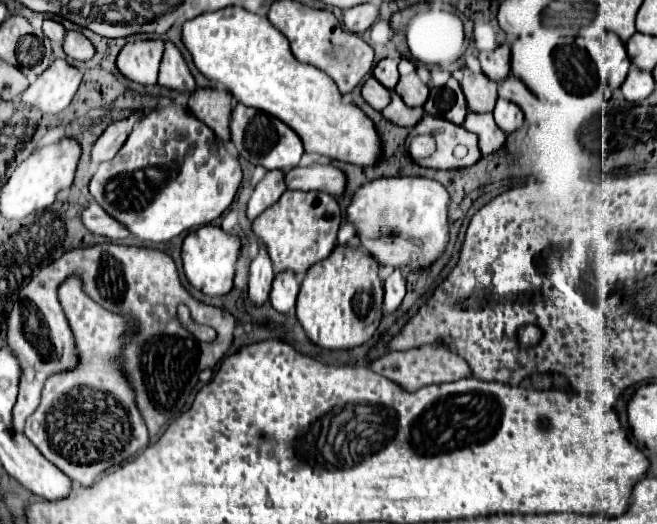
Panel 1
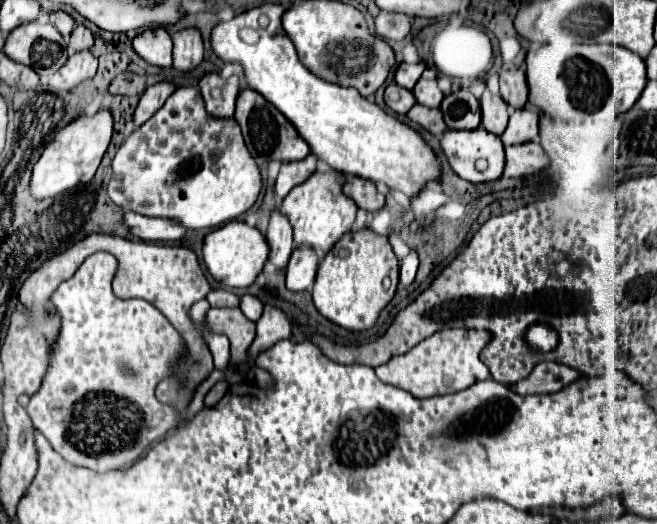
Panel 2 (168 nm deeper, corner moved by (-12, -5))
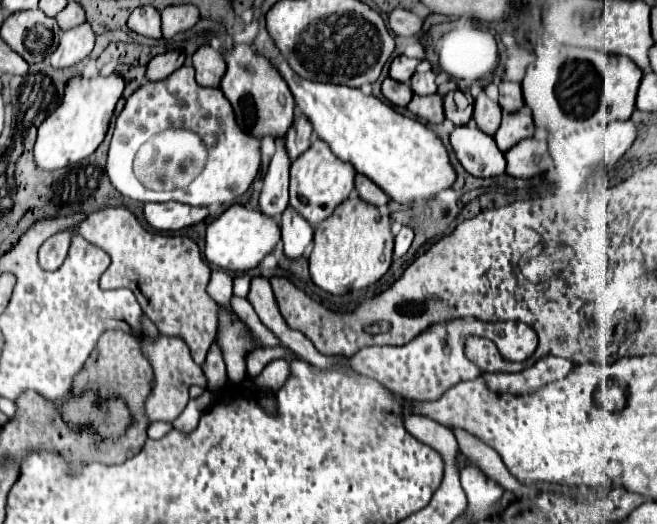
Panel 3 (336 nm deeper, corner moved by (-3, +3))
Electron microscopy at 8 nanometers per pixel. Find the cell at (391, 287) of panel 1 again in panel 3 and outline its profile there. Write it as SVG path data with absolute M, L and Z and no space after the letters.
M401 227L401 231L395 235L395 259L403 257L407 249L411 247L413 241L413 229L411 227Z

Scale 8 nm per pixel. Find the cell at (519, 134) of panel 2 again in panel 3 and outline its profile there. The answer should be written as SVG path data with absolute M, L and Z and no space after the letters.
M523 107L515 113L503 113L501 127L495 133L495 141L497 141L497 147L505 153L517 141L527 139L531 135L533 135L533 117L531 117L529 107Z

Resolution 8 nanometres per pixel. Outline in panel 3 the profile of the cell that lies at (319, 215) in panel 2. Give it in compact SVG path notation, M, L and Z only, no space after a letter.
M313 137L311 147L291 165L291 185L289 185L291 201L289 205L303 219L307 219L313 227L317 227L323 219L331 217L333 211L351 195L353 177L355 177L355 169L335 159L335 155L329 151L329 147L323 141Z

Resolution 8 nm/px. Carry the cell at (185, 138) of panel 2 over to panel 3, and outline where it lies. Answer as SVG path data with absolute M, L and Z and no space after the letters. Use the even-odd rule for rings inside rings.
M183 65L163 81L145 83L127 99L115 123L105 173L111 185L123 197L129 197L133 201L141 203L179 201L193 207L231 205L237 197L241 197L249 189L259 171L261 165L259 145L261 145L259 139L251 139L251 135L239 129L231 105L227 103L223 93L219 89L199 87L195 83L195 69ZM165 129L187 129L201 135L203 143L207 145L207 163L201 175L197 175L187 187L175 191L151 191L143 187L139 179L135 179L133 159L145 141L149 141L153 135Z

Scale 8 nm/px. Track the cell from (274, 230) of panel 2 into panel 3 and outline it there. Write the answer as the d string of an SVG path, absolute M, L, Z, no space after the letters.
M277 141L277 153L271 159L269 171L263 179L263 189L259 195L259 211L275 221L281 219L283 211L289 205L289 167L291 161L283 151L283 143Z

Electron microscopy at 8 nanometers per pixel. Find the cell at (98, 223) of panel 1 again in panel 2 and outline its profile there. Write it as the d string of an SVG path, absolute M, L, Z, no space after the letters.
M126 211L126 225L130 233L144 241L176 241L186 235L184 227L172 223L172 219L152 219L132 211Z

